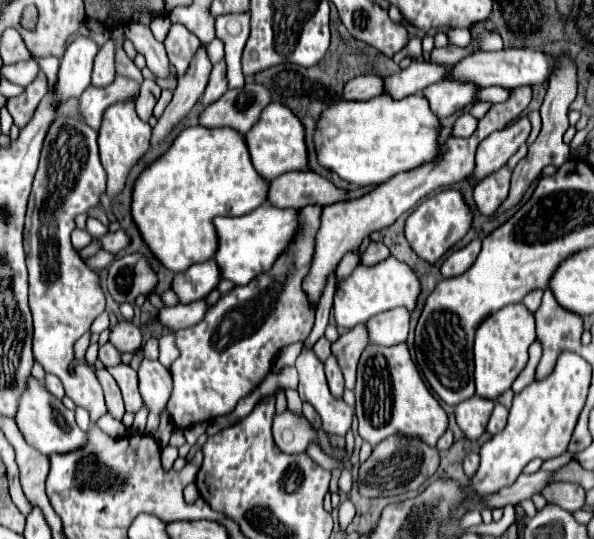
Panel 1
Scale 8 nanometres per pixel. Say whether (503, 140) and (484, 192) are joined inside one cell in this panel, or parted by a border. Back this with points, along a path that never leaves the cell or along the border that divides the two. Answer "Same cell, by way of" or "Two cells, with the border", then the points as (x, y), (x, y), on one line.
Two cells, with the border (476, 183), (481, 182), (486, 176), (501, 170), (518, 151), (518, 148), (526, 143)

